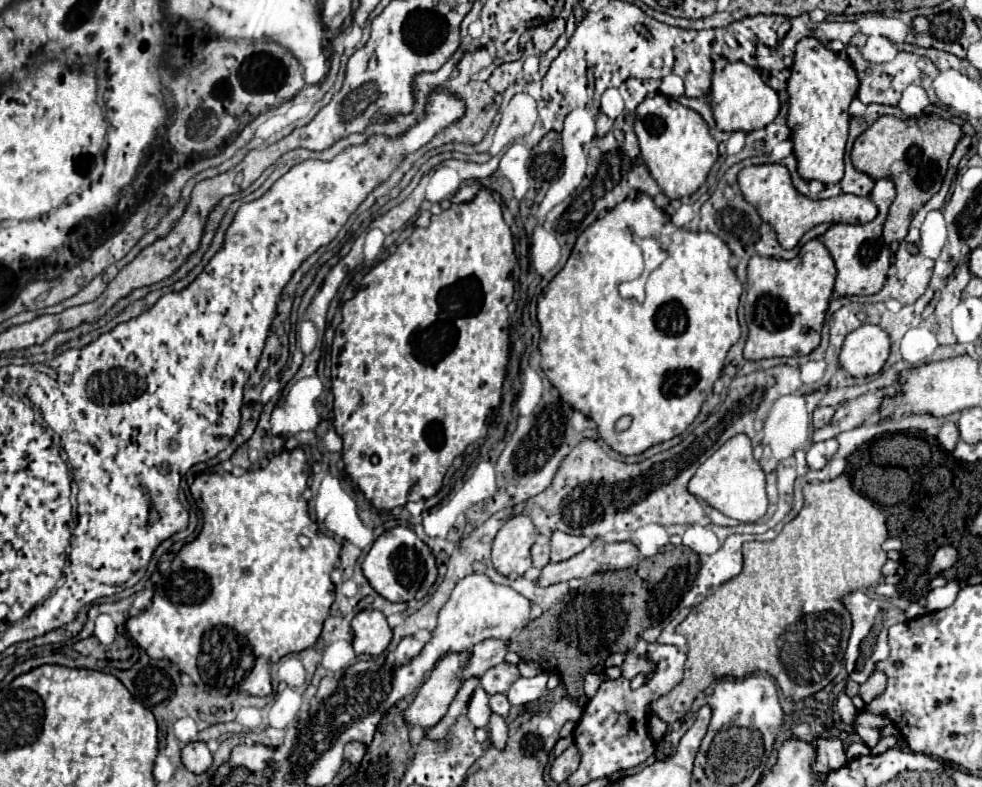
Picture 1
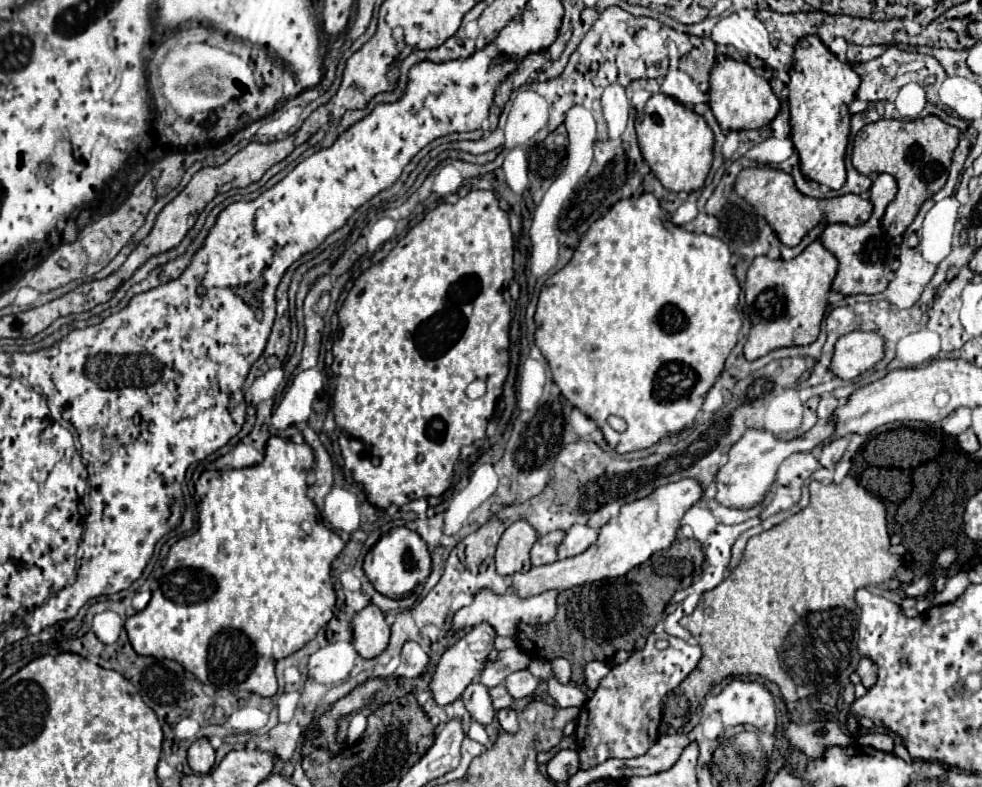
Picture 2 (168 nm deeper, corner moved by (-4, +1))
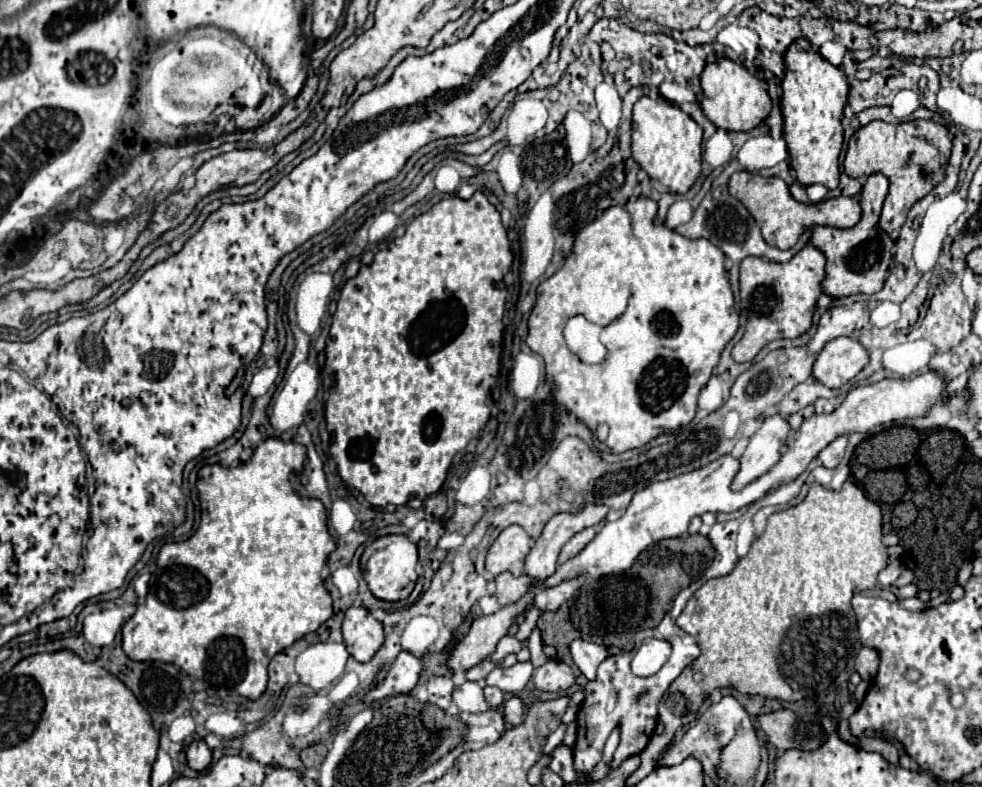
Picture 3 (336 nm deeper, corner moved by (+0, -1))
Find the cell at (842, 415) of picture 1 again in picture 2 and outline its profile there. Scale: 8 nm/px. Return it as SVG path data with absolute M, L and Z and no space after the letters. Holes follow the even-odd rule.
M820 419L810 431L806 431L802 437L792 439L792 441L780 441L780 439L772 437L772 433L768 433L768 431L748 429L742 435L742 439L736 445L732 445L732 449L728 451L728 461L716 473L716 487L718 487L716 501L720 505L732 507L732 509L752 509L752 507L760 505L774 483L778 465L788 455L792 455L796 451L816 449L818 445L822 445L824 441L828 441L832 437L834 429L836 429L834 421L822 421Z

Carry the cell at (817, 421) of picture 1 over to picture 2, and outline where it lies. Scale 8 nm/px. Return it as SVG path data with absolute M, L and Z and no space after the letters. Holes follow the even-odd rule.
M824 393L822 399L820 399L820 405L818 405L818 417L820 419L830 419L834 415L836 407L838 407L838 399L832 397L830 393Z

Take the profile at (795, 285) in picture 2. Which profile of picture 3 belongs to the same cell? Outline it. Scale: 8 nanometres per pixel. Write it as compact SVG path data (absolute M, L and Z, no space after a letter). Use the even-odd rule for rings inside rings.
M810 243L786 263L774 263L762 257L748 257L740 263L740 307L748 313L748 323L744 337L732 349L736 363L752 361L758 351L774 339L794 339L810 329L816 299L822 293L820 283L826 275L824 265L824 253Z

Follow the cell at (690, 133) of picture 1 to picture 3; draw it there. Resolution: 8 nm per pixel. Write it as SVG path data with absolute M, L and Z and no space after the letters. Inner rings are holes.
M640 97L632 115L632 155L650 179L660 181L672 193L686 193L700 175L702 131L692 117L664 99Z

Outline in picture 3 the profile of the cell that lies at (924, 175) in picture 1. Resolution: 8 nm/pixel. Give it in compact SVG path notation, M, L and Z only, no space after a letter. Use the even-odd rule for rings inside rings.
M872 121L860 127L848 141L848 151L844 159L844 171L848 177L868 177L874 173L882 173L888 183L890 191L886 195L880 227L886 233L900 229L906 221L910 207L928 195L940 179L944 179L944 169L948 165L948 155L952 149L952 141L948 129L934 121L906 121L898 125L890 125L884 121Z

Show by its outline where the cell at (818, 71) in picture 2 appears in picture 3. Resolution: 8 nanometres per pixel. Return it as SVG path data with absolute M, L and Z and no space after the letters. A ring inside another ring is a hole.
M796 39L784 53L784 79L782 79L782 117L784 117L784 141L788 145L790 165L796 171L796 179L802 185L814 185L820 183L826 189L836 189L836 183L840 179L839 155L842 149L842 115L844 105L848 101L848 81L840 67L834 67L828 63L818 51L810 47L806 39Z

